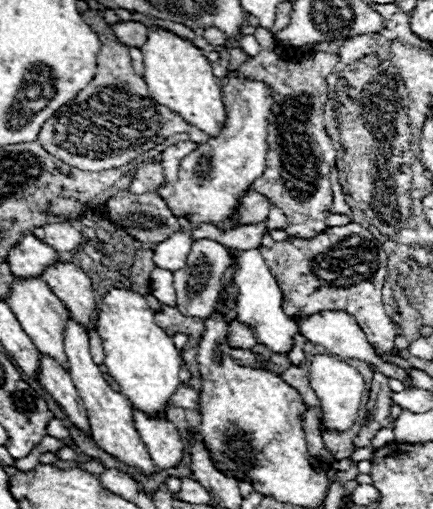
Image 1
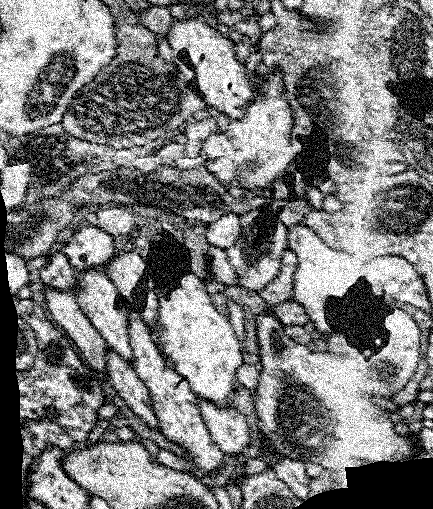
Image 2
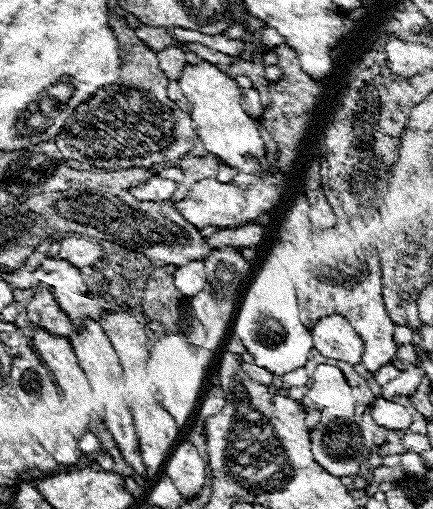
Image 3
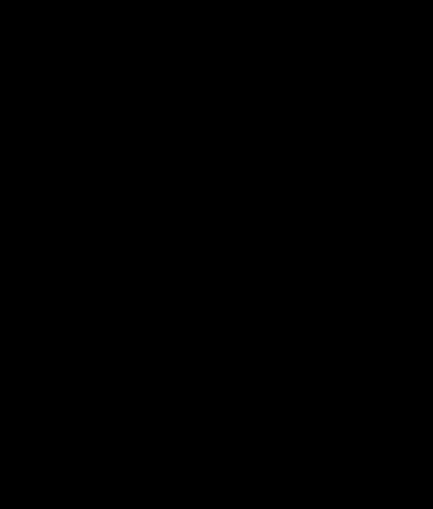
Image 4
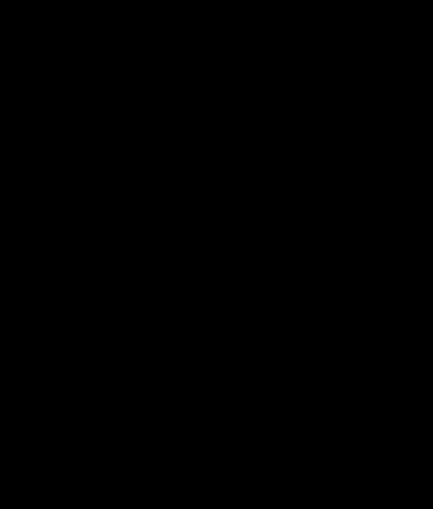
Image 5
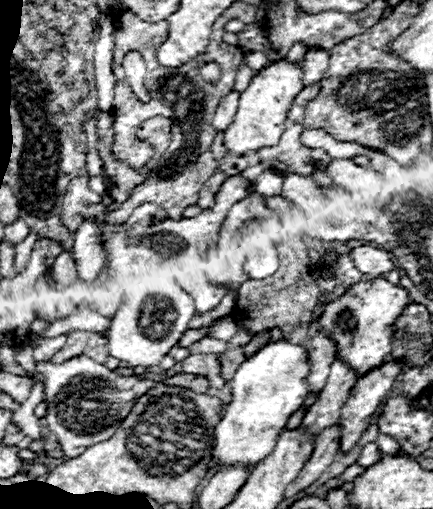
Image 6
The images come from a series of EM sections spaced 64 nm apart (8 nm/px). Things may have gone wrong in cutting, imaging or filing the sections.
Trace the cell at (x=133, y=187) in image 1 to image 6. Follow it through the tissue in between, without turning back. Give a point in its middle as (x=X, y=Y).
(x=344, y=173)

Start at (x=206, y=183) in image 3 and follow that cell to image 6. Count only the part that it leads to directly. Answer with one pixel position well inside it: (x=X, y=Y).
(x=303, y=192)

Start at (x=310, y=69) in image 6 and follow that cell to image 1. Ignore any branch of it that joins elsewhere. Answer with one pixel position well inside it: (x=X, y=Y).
(x=132, y=34)

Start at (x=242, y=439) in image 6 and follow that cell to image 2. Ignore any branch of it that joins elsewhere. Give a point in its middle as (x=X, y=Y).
(x=203, y=346)

